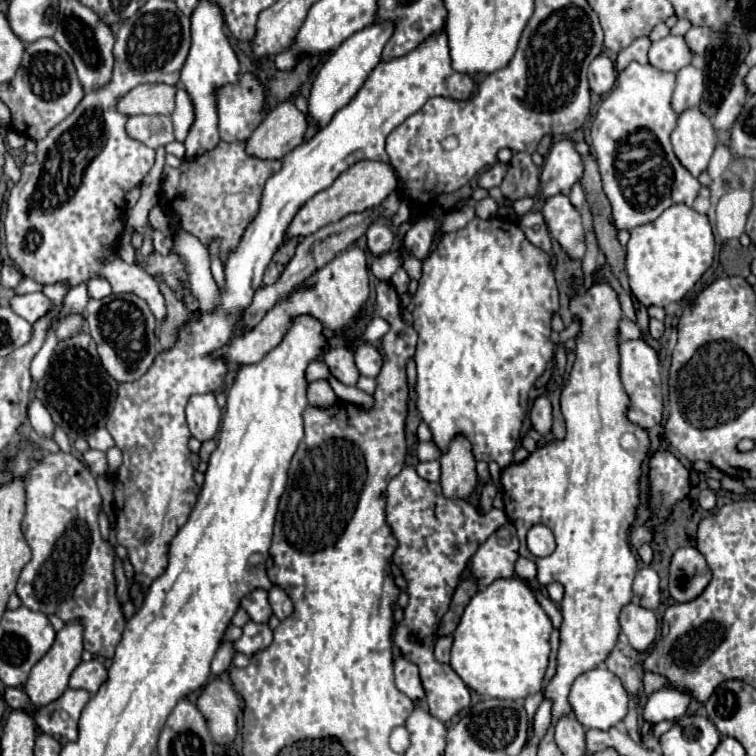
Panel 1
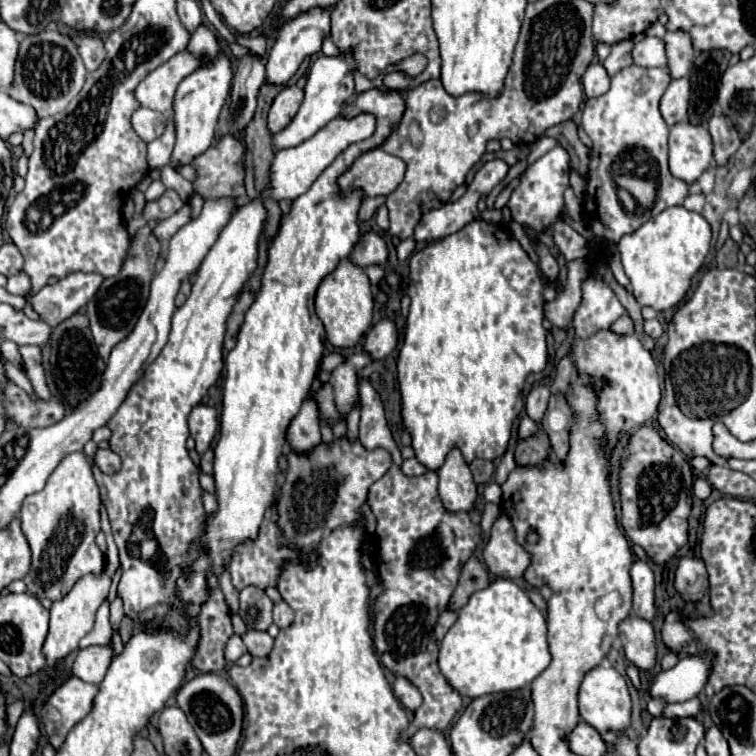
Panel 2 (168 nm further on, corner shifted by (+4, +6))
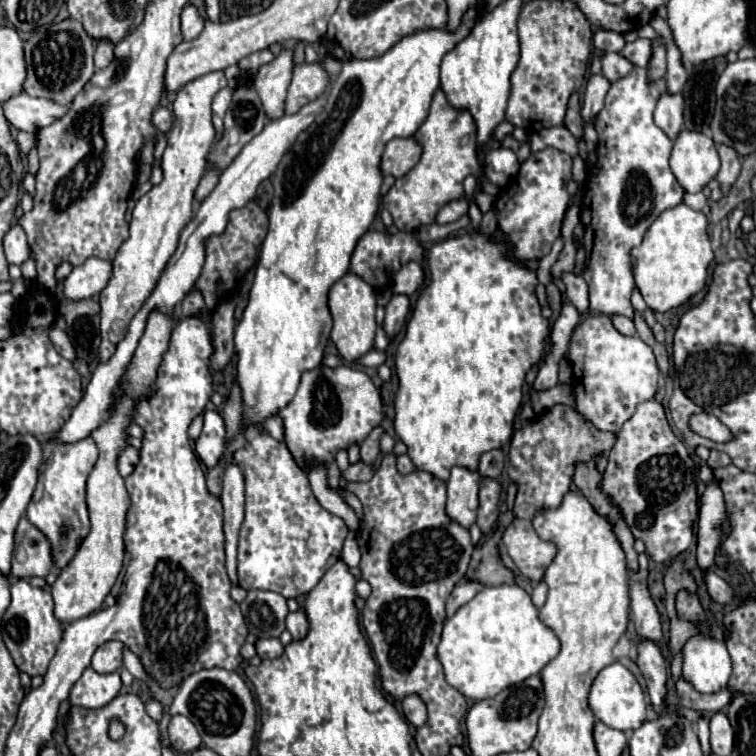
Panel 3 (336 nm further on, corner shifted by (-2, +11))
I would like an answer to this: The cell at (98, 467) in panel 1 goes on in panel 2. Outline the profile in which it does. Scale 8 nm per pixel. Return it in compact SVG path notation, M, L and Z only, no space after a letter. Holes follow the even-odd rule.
M98 449L94 455L94 465L102 473L116 473L120 469L120 457L110 449Z

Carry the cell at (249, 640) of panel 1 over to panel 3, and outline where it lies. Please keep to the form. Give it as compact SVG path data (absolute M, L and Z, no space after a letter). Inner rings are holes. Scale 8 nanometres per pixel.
M268 638L268 640L258 640L256 650L258 656L264 660L264 658L278 658L284 652L284 646L278 638Z

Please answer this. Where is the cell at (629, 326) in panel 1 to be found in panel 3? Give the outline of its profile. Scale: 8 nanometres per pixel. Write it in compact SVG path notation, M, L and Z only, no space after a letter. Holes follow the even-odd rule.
M612 316L612 322L614 322L614 328L624 334L624 336L636 336L636 326L630 318L626 316Z

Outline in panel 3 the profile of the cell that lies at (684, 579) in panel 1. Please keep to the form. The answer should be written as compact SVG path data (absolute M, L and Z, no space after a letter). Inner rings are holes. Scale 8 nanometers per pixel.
M706 572L704 576L704 582L706 582L706 588L708 588L708 594L712 600L716 600L718 604L730 604L734 600L734 590L730 588L730 584L720 578L716 572Z

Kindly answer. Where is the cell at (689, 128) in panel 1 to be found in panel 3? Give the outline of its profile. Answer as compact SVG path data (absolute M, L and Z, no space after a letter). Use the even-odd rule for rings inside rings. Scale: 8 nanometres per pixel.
M682 130L672 148L670 170L686 192L700 192L720 170L716 144L700 132Z

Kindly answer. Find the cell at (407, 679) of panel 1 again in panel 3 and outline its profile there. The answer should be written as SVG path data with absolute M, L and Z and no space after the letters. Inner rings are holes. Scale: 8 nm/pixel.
M416 694L404 698L404 702L402 702L402 714L404 714L404 718L406 718L412 726L416 726L416 728L424 726L426 718L428 718L428 716L426 716L426 706L424 706L424 702L420 700L420 696L416 696Z

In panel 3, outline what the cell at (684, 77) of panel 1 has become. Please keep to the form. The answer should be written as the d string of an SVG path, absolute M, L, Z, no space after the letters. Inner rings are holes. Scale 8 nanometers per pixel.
M666 92L666 94L660 96L658 106L656 106L656 110L654 110L654 124L656 124L670 140L676 140L676 136L680 134L680 130L682 130L682 126L684 126L682 112L684 112L682 94L670 96L670 94Z

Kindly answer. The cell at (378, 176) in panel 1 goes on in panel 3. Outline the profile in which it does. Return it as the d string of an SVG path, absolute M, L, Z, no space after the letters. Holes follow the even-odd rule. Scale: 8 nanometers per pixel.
M394 138L386 144L382 156L382 172L392 174L394 178L404 176L422 156L422 146L414 138Z

